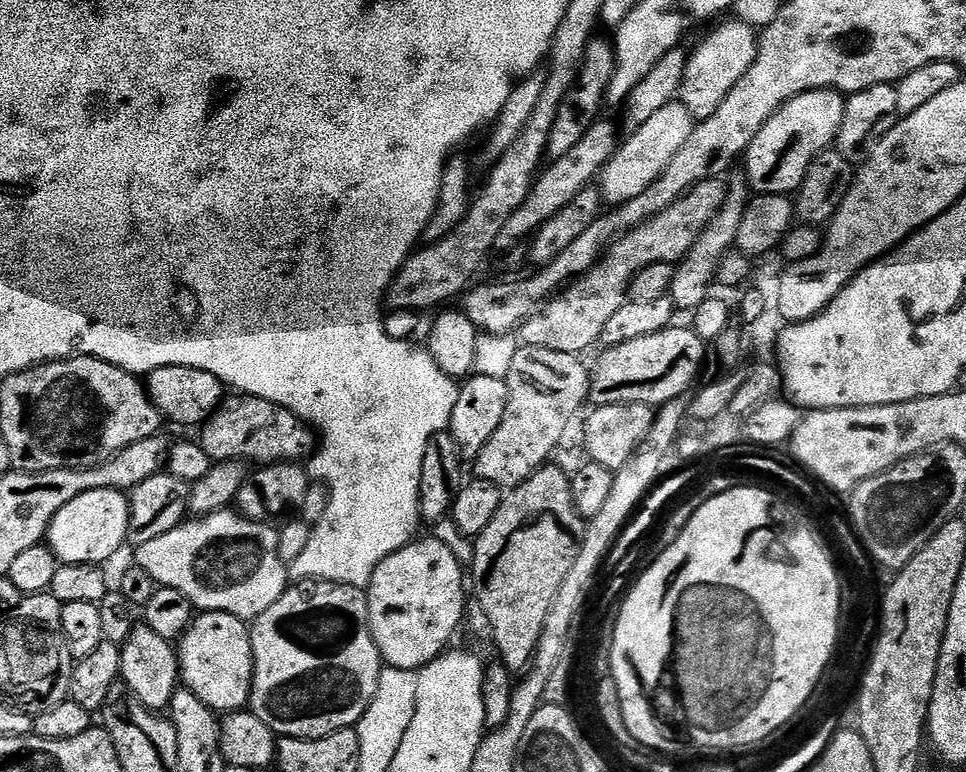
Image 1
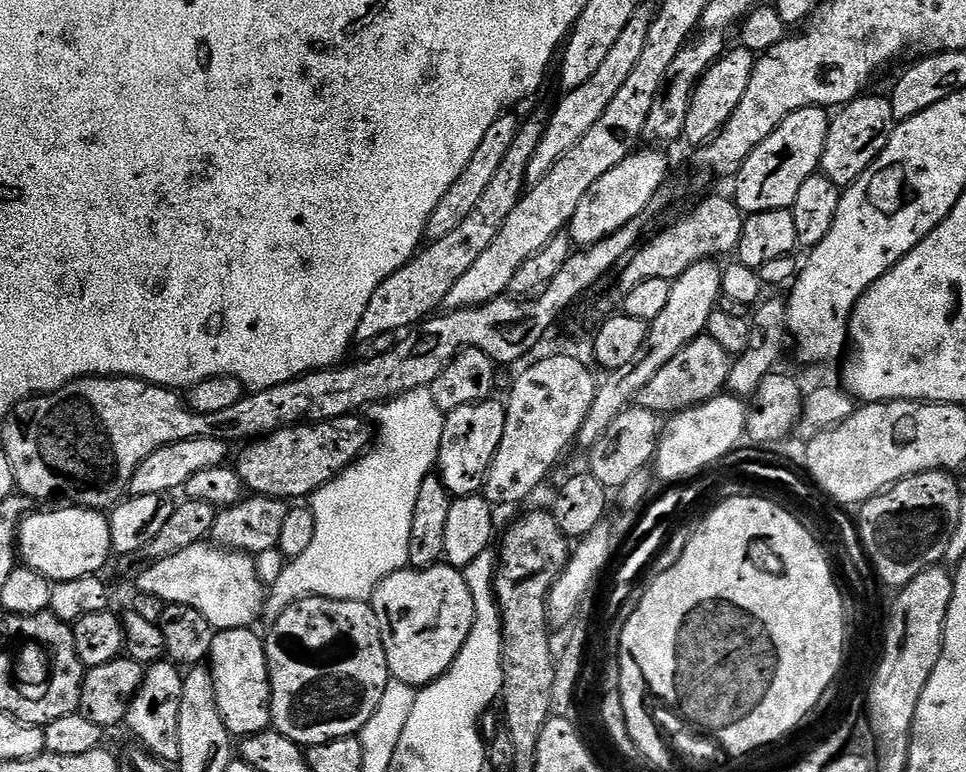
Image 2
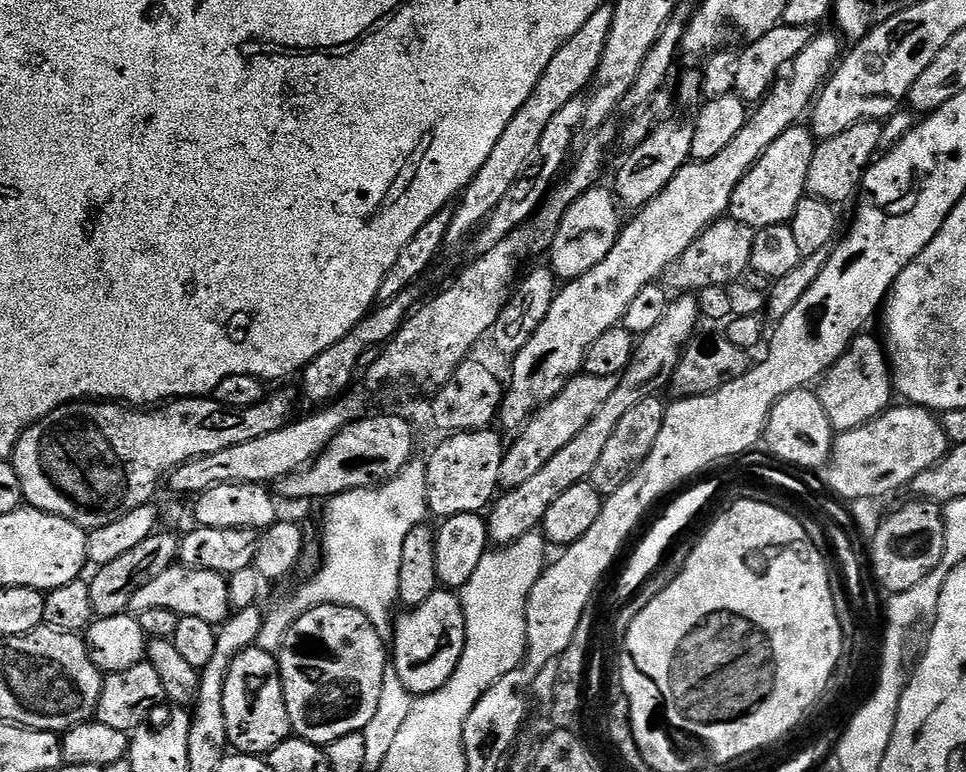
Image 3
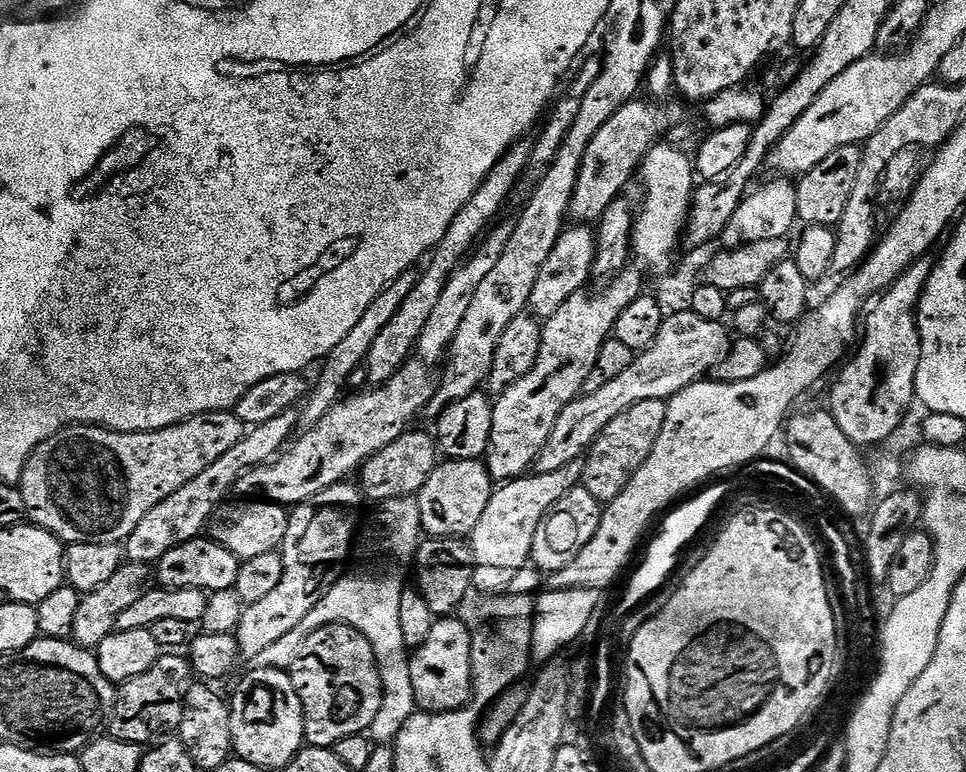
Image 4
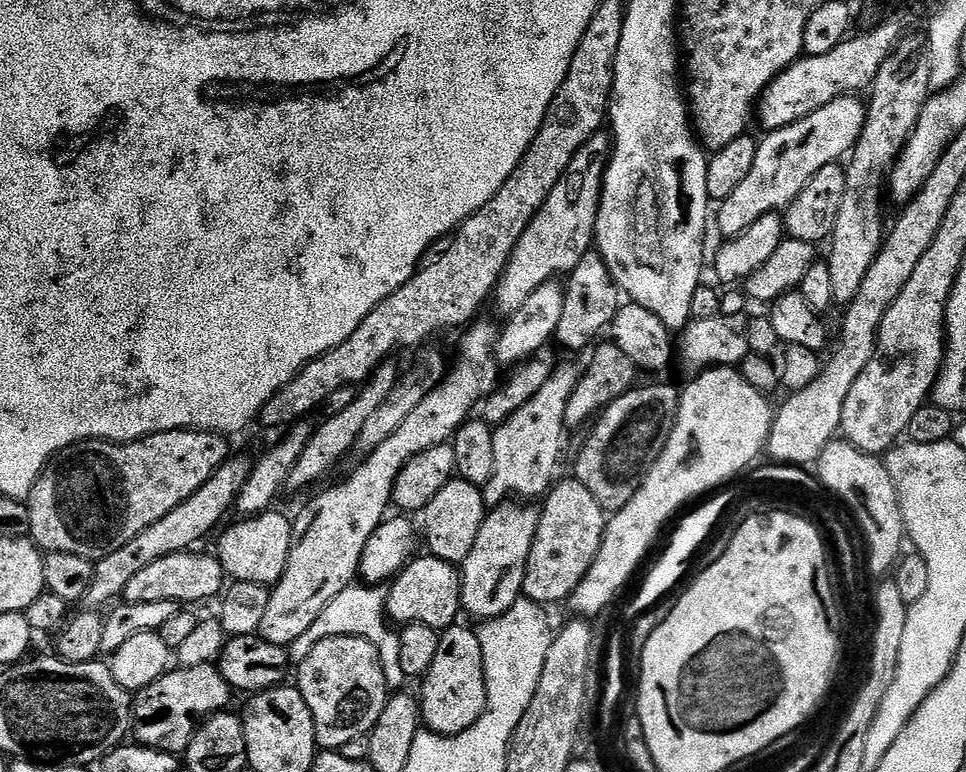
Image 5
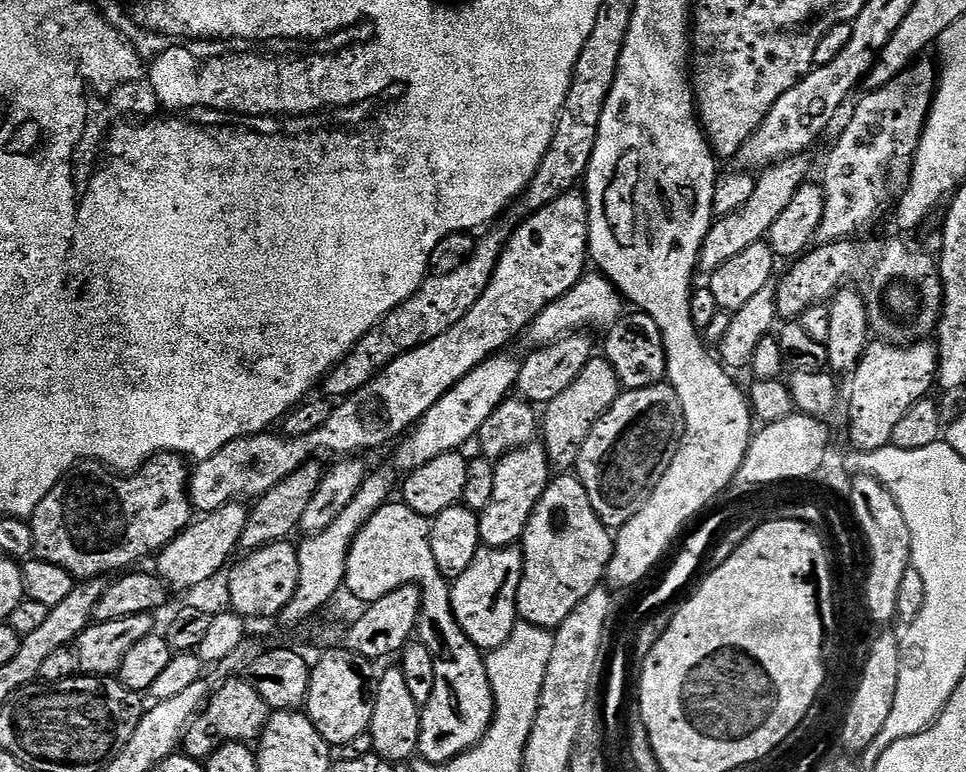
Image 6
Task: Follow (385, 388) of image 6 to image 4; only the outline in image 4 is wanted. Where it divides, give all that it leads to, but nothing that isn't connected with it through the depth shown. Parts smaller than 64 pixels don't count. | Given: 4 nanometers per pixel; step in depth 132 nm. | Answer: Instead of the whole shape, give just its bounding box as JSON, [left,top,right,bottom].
[568,98,683,221]

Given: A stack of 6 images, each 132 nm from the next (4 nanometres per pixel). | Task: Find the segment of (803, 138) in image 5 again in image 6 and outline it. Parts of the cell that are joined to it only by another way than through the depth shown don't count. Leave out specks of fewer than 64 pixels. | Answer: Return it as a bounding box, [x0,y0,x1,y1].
[698,158,809,274]

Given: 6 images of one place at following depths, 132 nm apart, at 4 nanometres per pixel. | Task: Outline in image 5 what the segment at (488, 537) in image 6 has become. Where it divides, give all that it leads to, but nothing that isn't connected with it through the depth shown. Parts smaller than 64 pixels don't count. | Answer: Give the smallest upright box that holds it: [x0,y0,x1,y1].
[482,363,581,509]

